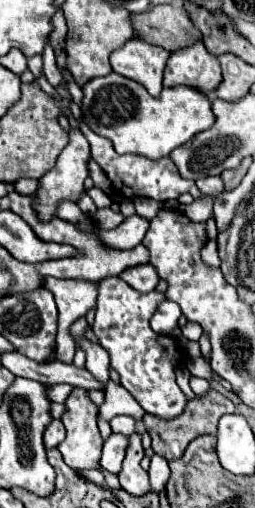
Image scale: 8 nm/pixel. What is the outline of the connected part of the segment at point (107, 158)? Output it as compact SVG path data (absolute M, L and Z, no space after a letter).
M73 101L70 102L70 110L78 125L80 125L80 131L84 133L84 137L90 143L92 159L102 167L102 171L106 173L114 189L124 192L126 199L148 197L148 199L154 199L154 201L168 201L168 199L178 199L182 193L190 193L196 199L202 195L194 181L186 181L186 179L180 177L180 173L176 171L176 165L172 163L170 157L162 157L158 161L152 161L152 159L142 157L142 155L118 155L116 151L112 151L112 143L108 143L108 139L96 135L94 131L88 131L88 127L84 127L80 108Z

